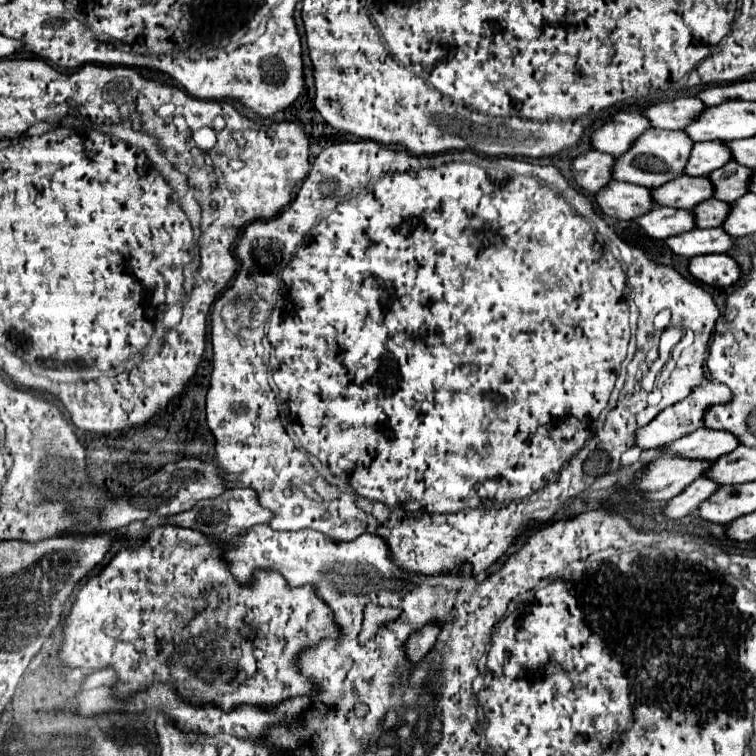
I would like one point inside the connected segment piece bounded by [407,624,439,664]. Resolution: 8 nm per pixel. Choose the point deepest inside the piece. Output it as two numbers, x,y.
419,645

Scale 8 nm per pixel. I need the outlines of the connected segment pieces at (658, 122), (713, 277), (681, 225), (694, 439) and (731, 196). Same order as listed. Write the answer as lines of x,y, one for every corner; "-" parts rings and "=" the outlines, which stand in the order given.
685,96
671,102
661,102
643,112
653,124
653,128
665,128
665,130
685,130
691,122
695,122
707,106
695,98
=
705,254
689,262
689,272
715,288
729,288
739,282
741,266
727,254
=
655,206
653,212
637,218
635,222
651,238
657,238
657,240
685,234
685,232
697,228
695,214
691,210
677,210
677,208
665,208
665,206
=
699,428
697,432
691,432
689,436
683,436
681,440
675,440
669,446
663,446
661,450
669,450
687,458
701,458
701,460
717,460
717,456
723,456
725,452
733,452
739,446
739,438
727,430
711,430
711,428
=
729,162
729,164
725,164
725,168
717,168
717,172
711,172
709,178
713,180
713,184
717,184
715,198
731,204
749,192
749,186
753,180
753,170
745,168
737,162

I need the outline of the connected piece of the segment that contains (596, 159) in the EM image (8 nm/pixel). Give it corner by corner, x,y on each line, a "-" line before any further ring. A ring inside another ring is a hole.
591,150
583,156
577,156
573,160
575,182
589,194
597,194
613,180
615,162
617,158
613,154
599,152
599,150

